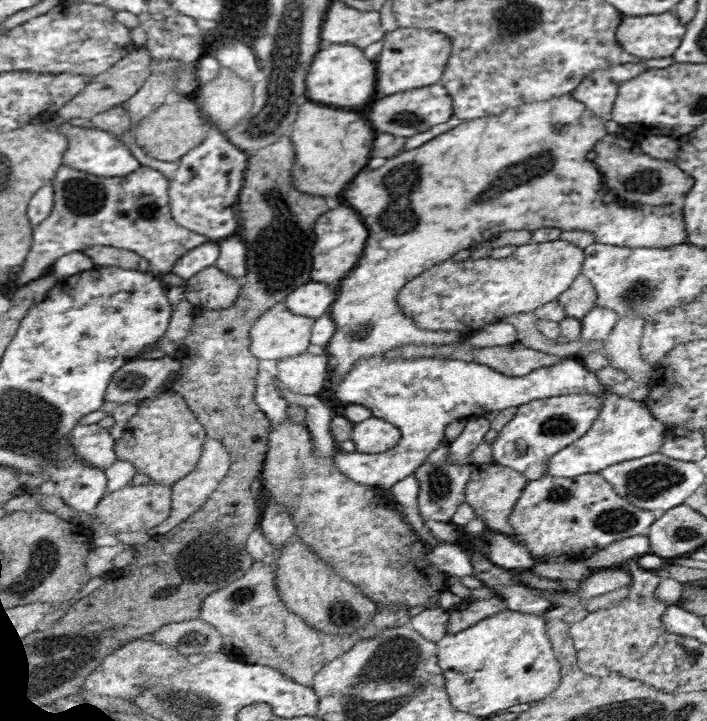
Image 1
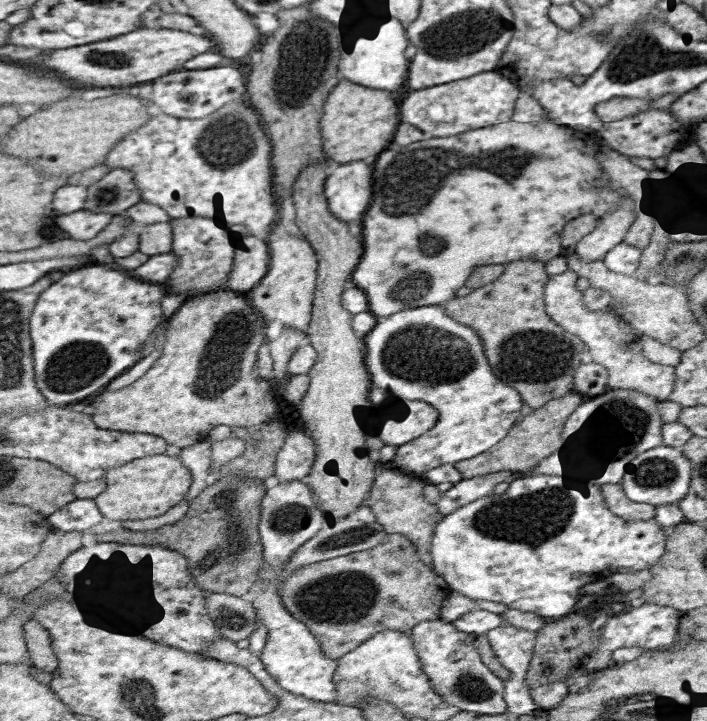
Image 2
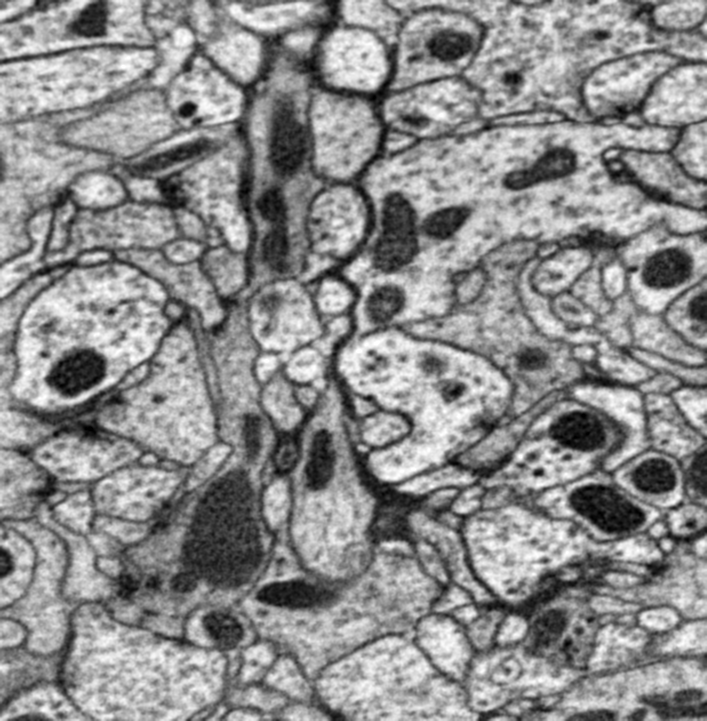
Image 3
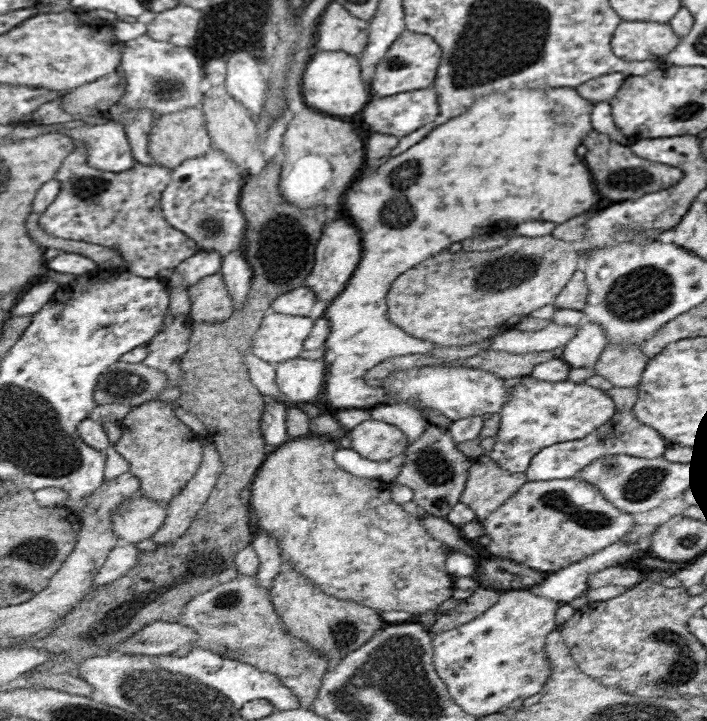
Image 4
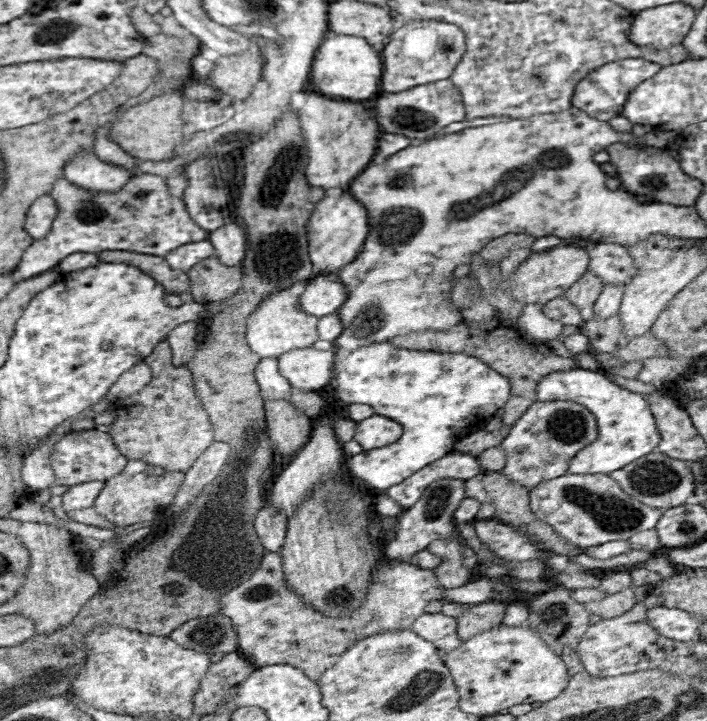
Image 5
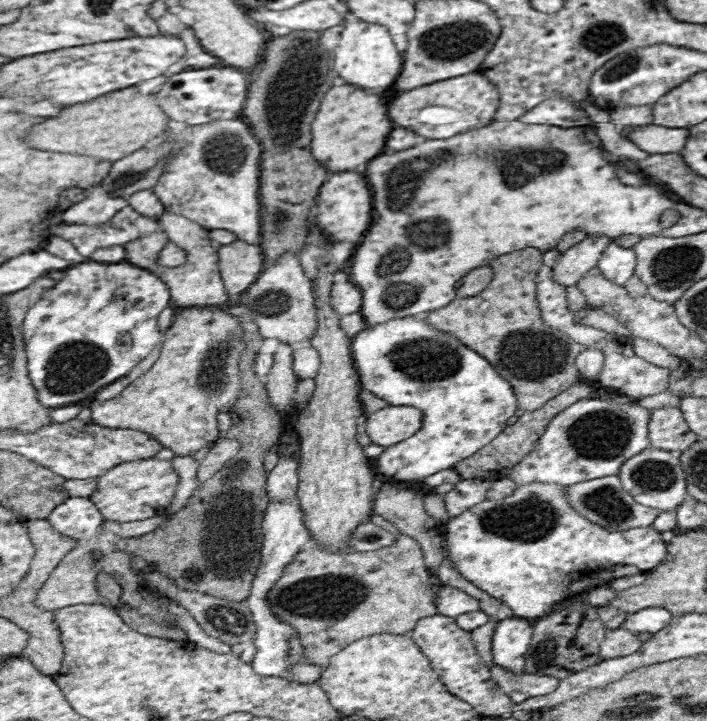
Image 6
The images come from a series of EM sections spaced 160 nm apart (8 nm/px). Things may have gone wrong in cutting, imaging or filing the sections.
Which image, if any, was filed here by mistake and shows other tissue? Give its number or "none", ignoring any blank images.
none

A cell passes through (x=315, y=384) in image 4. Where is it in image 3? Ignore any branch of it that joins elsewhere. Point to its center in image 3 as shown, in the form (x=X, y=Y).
(x=307, y=365)

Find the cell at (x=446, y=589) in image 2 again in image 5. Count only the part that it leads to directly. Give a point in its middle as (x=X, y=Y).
(x=278, y=627)

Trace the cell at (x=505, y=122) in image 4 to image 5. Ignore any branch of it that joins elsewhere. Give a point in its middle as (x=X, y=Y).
(x=443, y=203)

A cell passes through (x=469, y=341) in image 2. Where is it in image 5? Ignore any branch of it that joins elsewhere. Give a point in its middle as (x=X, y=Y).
(x=440, y=398)

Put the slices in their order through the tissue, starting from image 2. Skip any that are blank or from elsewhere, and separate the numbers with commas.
2, 6, 3, 5, 1, 4

